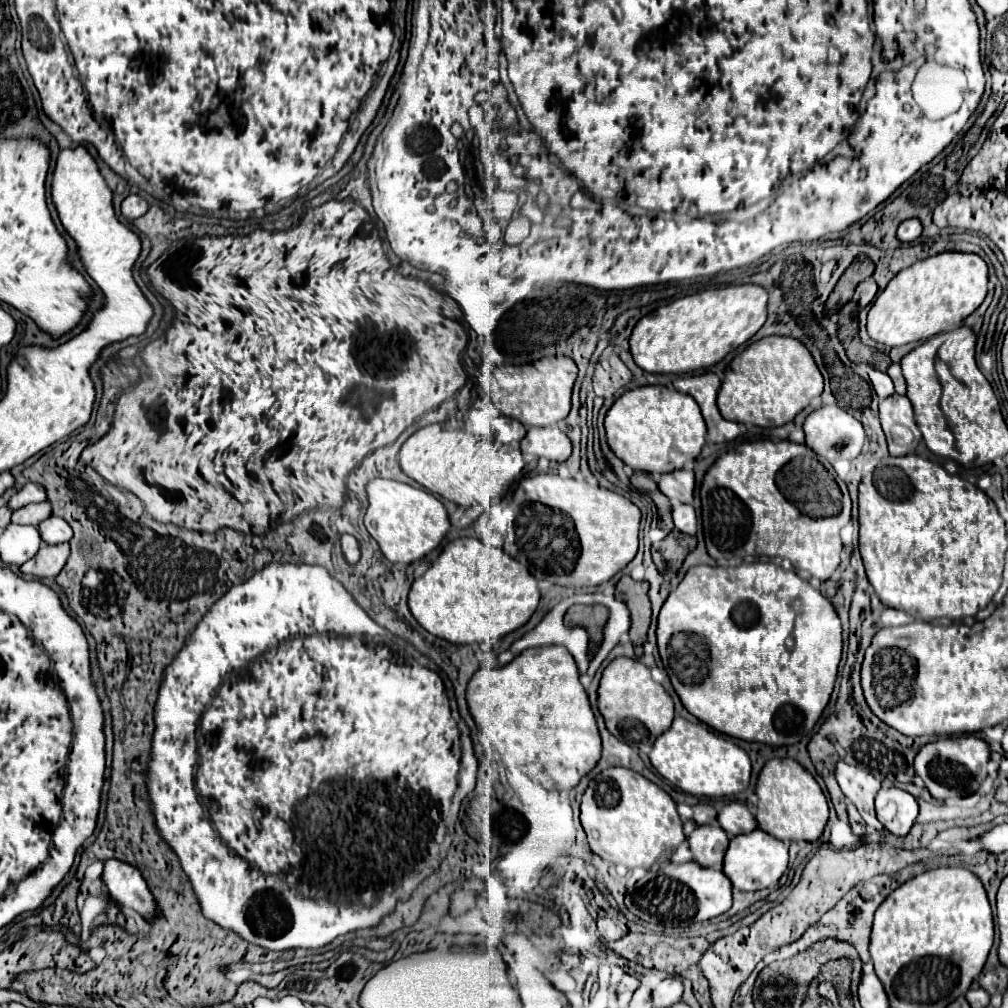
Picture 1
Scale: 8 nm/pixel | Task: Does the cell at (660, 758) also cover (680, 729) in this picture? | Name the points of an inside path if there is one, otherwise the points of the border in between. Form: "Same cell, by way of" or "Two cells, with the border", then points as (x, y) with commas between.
Same cell, by way of (683, 735)

